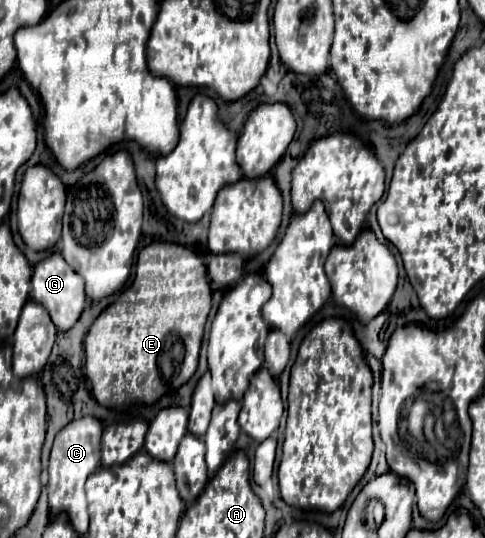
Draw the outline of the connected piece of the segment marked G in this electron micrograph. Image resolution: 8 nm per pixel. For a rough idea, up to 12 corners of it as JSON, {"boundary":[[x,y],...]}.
{"boundary":[[60,253],[36,263],[30,297],[58,331],[78,321],[84,279]]}

